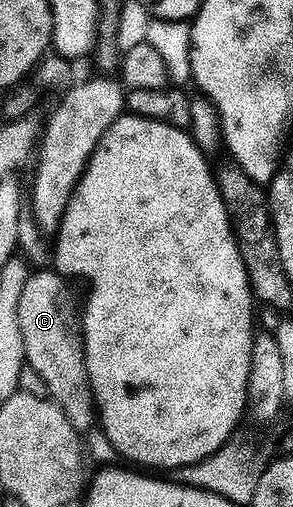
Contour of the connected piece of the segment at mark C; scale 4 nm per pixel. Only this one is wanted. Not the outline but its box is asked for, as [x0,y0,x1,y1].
[17,268,97,432]

